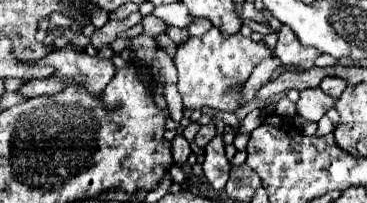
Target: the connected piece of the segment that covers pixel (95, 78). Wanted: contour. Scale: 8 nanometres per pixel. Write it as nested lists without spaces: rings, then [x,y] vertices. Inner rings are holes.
[[[66,45],[64,49],[56,49],[50,55],[46,55],[44,59],[40,59],[40,65],[52,65],[56,69],[56,73],[48,79],[34,79],[28,81],[20,93],[24,93],[26,97],[40,97],[40,95],[52,95],[52,93],[60,93],[62,89],[66,89],[68,85],[80,85],[84,89],[88,89],[88,93],[92,93],[94,97],[102,97],[104,87],[112,81],[116,67],[110,59],[102,59],[102,57],[90,57],[88,53],[78,53],[74,49],[74,45]]]

